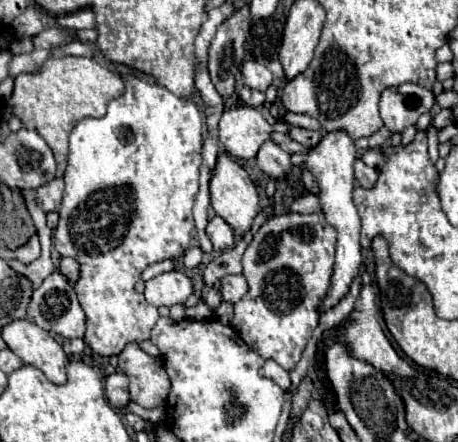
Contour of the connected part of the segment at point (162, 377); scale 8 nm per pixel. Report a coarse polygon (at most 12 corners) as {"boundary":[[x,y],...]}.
{"boundary":[[129,343],[119,371],[131,399],[161,407],[171,383],[161,361]]}

